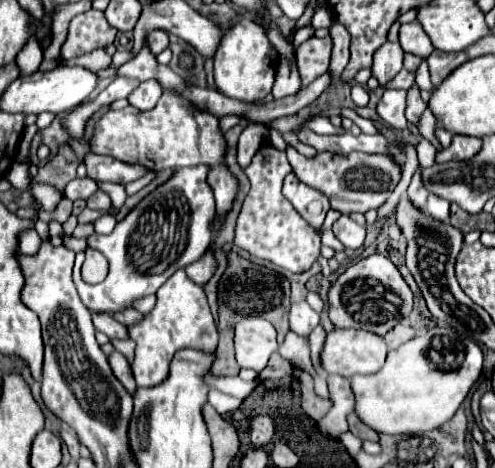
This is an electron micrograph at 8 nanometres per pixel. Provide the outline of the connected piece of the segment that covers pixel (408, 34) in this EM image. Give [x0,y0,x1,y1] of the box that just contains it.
[399,21,433,59]

